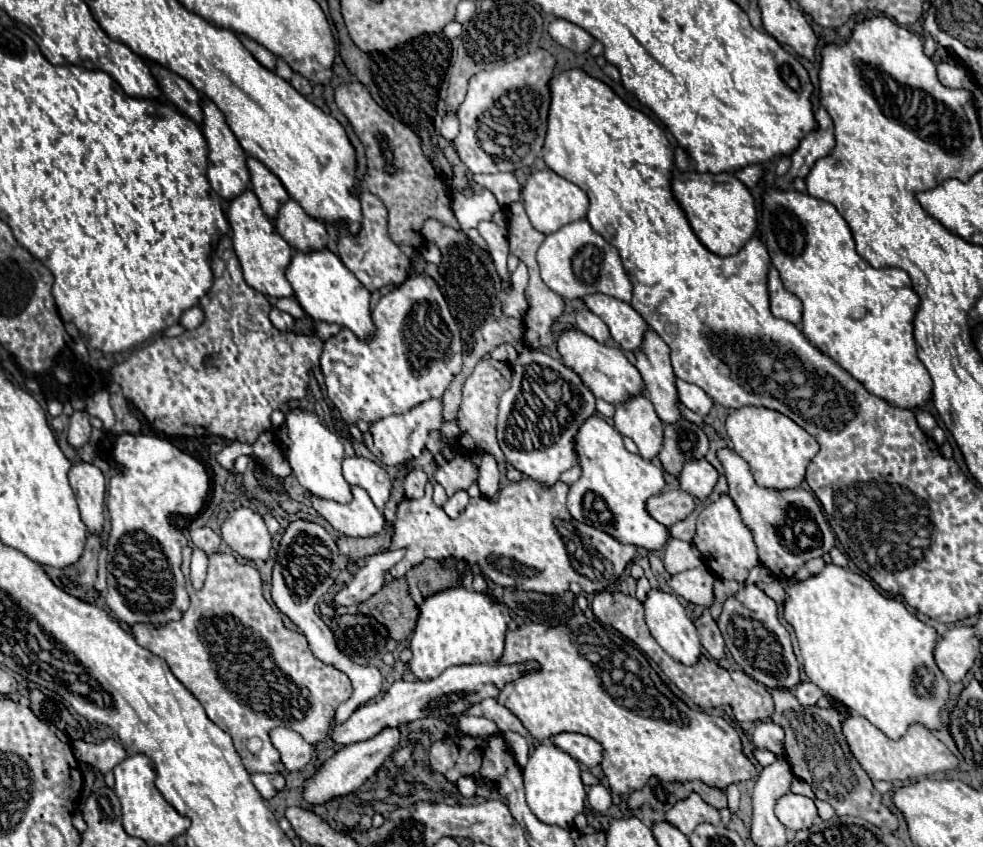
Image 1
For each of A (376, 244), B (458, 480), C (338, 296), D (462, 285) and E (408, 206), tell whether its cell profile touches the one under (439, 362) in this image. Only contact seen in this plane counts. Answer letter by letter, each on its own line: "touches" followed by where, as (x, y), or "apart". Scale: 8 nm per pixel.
A: touches (402, 282)
B: apart
C: touches (357, 335)
D: touches (460, 339)
E: apart

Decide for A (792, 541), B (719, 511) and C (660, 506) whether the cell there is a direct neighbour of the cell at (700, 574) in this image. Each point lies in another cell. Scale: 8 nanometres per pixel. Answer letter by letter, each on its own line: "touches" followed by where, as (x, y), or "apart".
A: apart
B: touches (709, 568)
C: apart

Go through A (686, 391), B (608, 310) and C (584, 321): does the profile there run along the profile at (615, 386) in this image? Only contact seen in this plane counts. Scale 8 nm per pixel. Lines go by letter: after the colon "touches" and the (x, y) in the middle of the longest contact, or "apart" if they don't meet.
A: apart
B: touches (623, 350)
C: touches (591, 336)

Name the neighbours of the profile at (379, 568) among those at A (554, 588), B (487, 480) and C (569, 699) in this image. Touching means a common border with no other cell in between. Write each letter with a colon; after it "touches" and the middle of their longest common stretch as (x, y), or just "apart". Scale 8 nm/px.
A: touches (400, 560)
B: apart
C: apart

